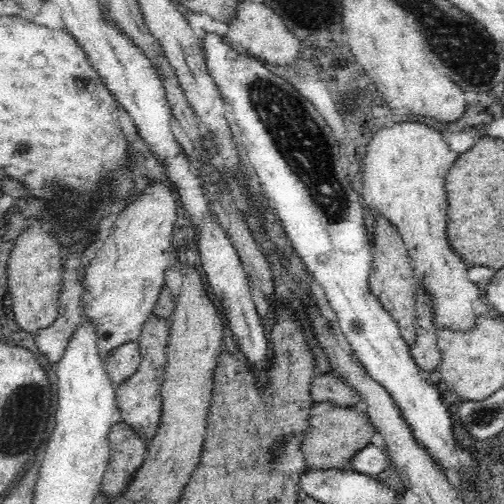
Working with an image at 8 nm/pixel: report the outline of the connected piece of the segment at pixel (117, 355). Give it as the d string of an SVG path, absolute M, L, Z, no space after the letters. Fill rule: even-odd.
M138 343L125 344L110 355L103 369L106 377L110 379L113 388L120 388L124 382L130 380L141 363L140 349Z

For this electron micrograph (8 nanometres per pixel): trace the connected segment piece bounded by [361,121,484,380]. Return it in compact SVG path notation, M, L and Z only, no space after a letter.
M413 121L403 122L383 128L376 133L368 145L364 160L364 182L361 196L377 218L386 219L400 238L404 241L413 266L415 282L418 285L414 328L417 341L410 351L414 366L418 367L418 375L426 379L436 372L441 363L441 352L437 345L437 331L465 333L473 331L480 315L474 310L474 302L482 298L484 291L481 286L469 279L470 266L452 250L450 240L446 236L448 224L448 200L446 200L446 176L452 164L458 160L444 139L442 133L425 124Z

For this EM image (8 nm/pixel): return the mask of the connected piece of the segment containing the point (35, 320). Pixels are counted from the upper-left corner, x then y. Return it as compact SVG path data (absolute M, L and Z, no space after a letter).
M40 222L32 224L21 232L6 264L8 290L12 296L12 312L18 328L35 337L57 321L61 295L63 259L61 246L56 238L42 229Z

